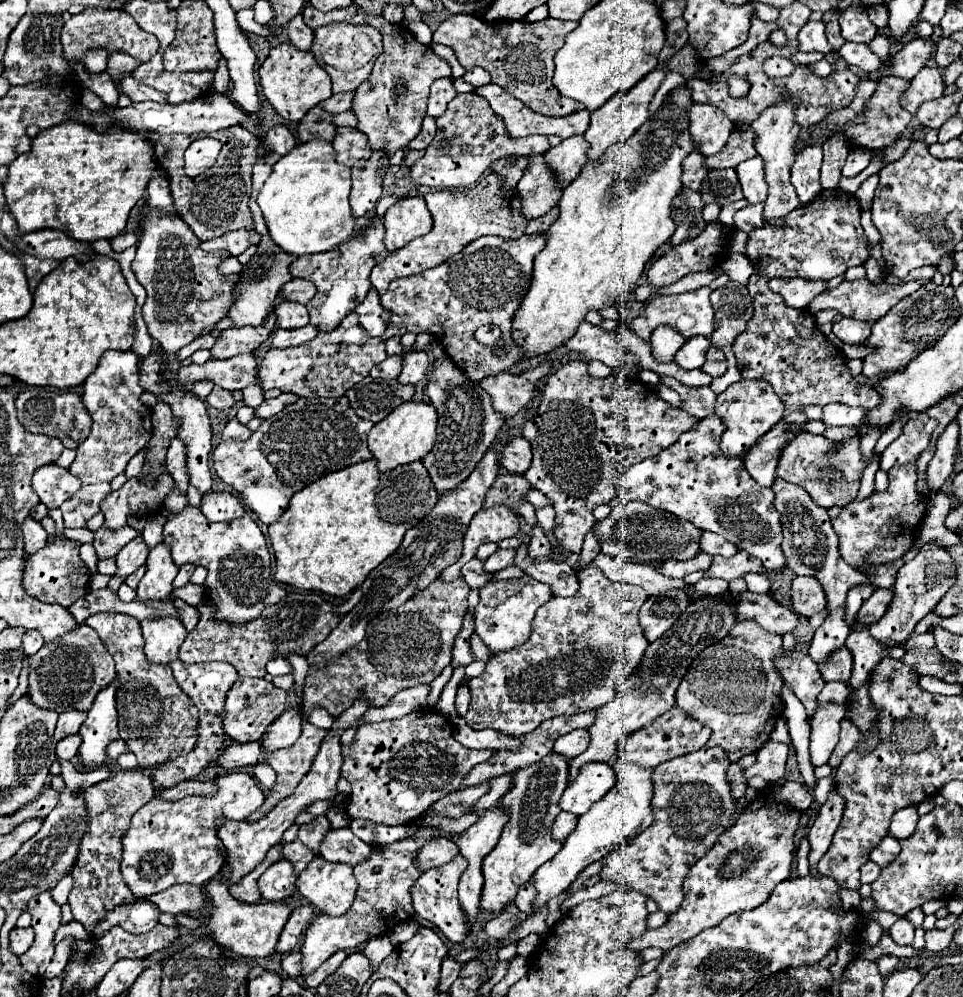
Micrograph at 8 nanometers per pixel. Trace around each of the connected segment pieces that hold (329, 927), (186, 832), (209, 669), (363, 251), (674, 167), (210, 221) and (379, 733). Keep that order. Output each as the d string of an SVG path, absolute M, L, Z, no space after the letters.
M423 827L415 835L405 837L401 841L395 841L389 845L371 845L371 855L363 863L355 865L355 877L357 877L359 889L357 889L355 903L349 907L349 911L343 913L341 917L319 913L317 919L307 929L305 941L301 945L303 975L315 971L333 953L357 949L369 939L385 935L395 925L415 917L415 909L411 905L411 893L409 893L411 885L421 875L421 869L415 865L415 855L433 837L437 837L437 831L433 827Z
M231 773L215 779L219 791L215 797L185 797L181 801L167 801L153 797L139 811L135 811L129 829L123 835L121 873L127 887L137 899L147 899L177 883L205 885L221 869L223 859L217 853L219 837L215 821L226 818L243 821L263 804L265 796L252 775Z
M171 661L169 667L173 669L177 685L183 689L185 695L191 697L191 701L199 709L199 743L195 745L195 749L189 755L179 757L179 759L169 761L169 763L163 763L163 765L153 769L153 785L163 787L163 789L173 787L181 781L193 779L207 765L211 765L215 761L215 755L219 755L219 751L223 751L227 747L227 737L223 735L223 721L221 721L223 719L223 699L225 699L227 691L231 689L231 683L235 683L235 679L239 677L235 667L231 667L227 663L221 663L221 661L195 663L195 665L187 665L187 663L181 663L181 661Z
M373 219L371 229L367 229L365 237L341 243L339 249L333 249L329 253L297 257L295 263L291 263L293 277L307 279L317 287L317 295L315 299L311 299L307 309L311 315L311 323L319 327L319 331L335 329L341 323L341 319L345 319L351 311L355 311L355 307L365 299L371 287L371 281L369 281L371 269L389 255L389 251L383 245L383 235L385 235L385 229L381 219Z
M685 85L677 87L677 89L671 93L671 103L663 105L655 115L651 115L651 117L639 127L639 131L637 131L633 137L629 137L627 141L621 141L621 143L609 147L609 149L605 151L603 159L599 159L599 161L595 161L595 163L587 163L587 165L583 167L583 171L579 173L579 177L577 177L569 187L563 189L563 195L561 195L561 199L559 199L559 203L557 203L557 207L559 207L559 219L549 227L549 231L547 231L547 241L545 241L545 249L535 257L535 269L533 269L533 279L531 279L529 291L527 291L527 295L523 297L519 309L515 311L515 319L513 319L513 333L511 333L511 337L513 337L513 341L517 343L517 347L521 349L521 359L531 359L531 357L537 357L537 355L549 355L549 353L557 351L559 347L563 347L563 345L567 343L567 339L571 339L571 337L575 335L579 323L585 319L585 315L587 315L589 311L601 311L601 309L605 309L605 307L613 307L613 305L619 305L619 303L623 303L623 301L631 301L631 299L633 299L633 291L635 291L635 287L637 287L637 281L639 281L641 275L643 275L643 269L645 269L647 261L655 255L655 251L657 251L665 241L669 241L669 237L671 237L673 231L675 231L675 223L671 221L669 213L671 213L671 201L675 199L675 195L677 195L677 193L681 191L681 187L683 187L683 183L681 183L681 163L683 163L683 159L685 159L691 151L697 149L697 147L691 143L691 137L689 137L689 131L687 131L687 107L691 107L691 103L693 103L693 101L691 101L691 95L689 95L687 87L685 87Z
M233 125L229 129L213 133L211 137L219 139L223 143L223 149L219 153L217 163L195 179L189 179L183 171L183 153L195 139L205 135L143 135L143 137L147 137L155 145L157 163L171 177L171 195L179 217L191 227L191 231L201 241L217 239L223 233L235 229L253 229L253 217L247 203L251 195L251 169L257 163L259 137L255 137L241 125Z
M431 707L401 719L361 725L353 743L343 749L341 777L353 785L347 811L357 819L405 825L443 799L443 795L457 791L471 767L491 755L493 751L467 749L455 741L449 719Z

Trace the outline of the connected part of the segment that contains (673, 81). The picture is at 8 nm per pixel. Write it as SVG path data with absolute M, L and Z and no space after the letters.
M676 71L669 72L660 87L655 91L655 95L653 95L651 103L649 103L649 109L657 111L661 107L661 103L663 103L663 97L666 97L673 89L685 82L686 79L680 73Z

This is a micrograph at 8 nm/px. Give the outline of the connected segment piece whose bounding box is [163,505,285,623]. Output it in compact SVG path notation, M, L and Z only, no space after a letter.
M187 505L163 529L163 543L171 547L174 563L181 566L186 563L201 565L207 573L207 601L217 607L217 619L231 623L245 623L279 599L285 597L285 591L271 577L271 557L267 551L267 541L259 525L251 515L243 515L233 521L211 523L201 515L201 509Z

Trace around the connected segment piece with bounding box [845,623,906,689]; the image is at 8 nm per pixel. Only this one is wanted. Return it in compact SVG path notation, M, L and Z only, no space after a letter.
M853 623L853 631L847 637L849 651L853 653L853 675L849 679L849 687L855 689L863 683L863 679L869 677L871 669L875 667L877 661L881 661L883 657L891 657L900 660L905 655L903 647L883 648L879 647L879 643L875 643L869 637L869 631L863 629L861 623Z

